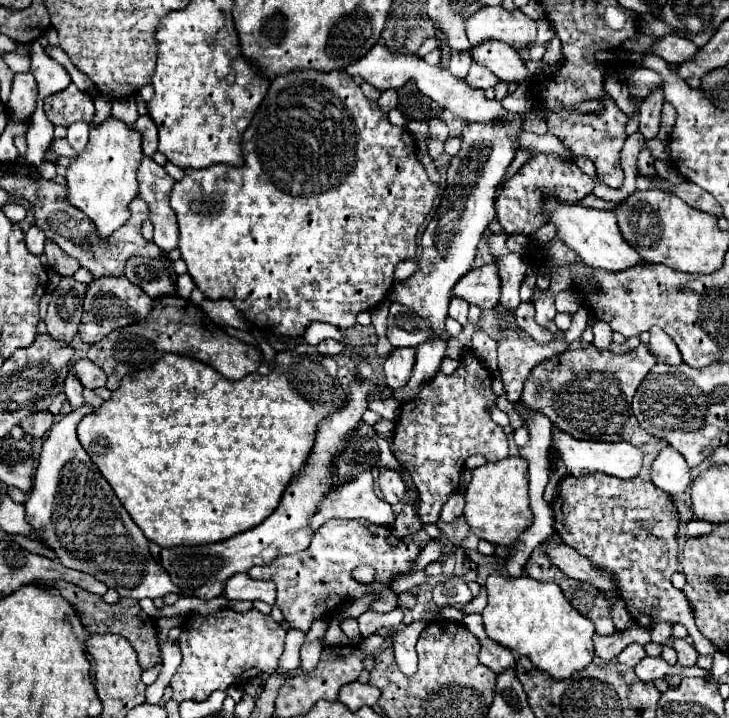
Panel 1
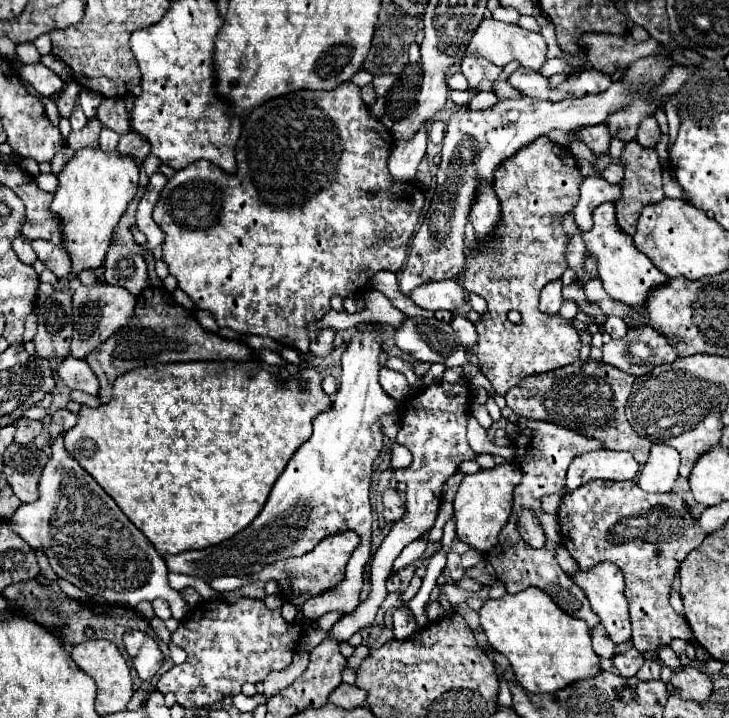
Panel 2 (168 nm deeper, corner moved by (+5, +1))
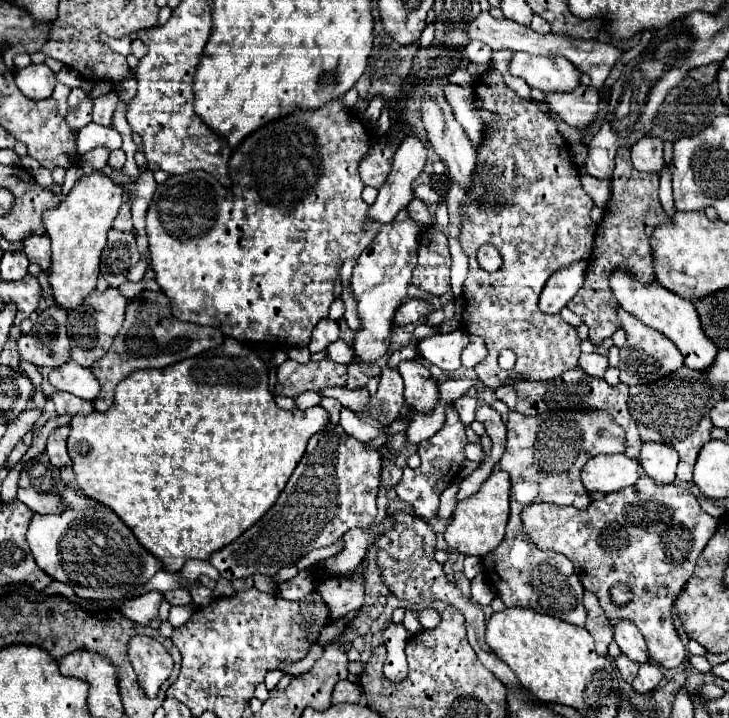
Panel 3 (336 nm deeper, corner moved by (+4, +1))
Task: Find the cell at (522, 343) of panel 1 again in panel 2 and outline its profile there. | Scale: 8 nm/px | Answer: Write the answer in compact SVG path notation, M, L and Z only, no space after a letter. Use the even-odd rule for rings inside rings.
M541 136L519 150L519 154L503 162L503 168L495 174L493 188L501 200L503 226L495 230L495 236L489 242L476 242L473 246L475 256L467 258L463 286L467 286L469 292L483 296L489 304L489 312L475 324L479 334L475 354L481 372L501 396L525 376L555 370L579 360L579 332L573 328L571 320L565 320L559 314L549 316L539 312L537 300L541 288L547 282L561 278L567 270L563 258L567 234L561 228L561 216L571 212L579 202L581 182L583 176L573 154L547 136ZM509 310L521 312L521 324L507 320Z

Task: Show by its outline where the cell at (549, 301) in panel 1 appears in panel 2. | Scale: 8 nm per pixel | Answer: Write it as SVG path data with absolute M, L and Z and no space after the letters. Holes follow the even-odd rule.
M553 280L549 282L543 290L541 290L541 298L539 298L539 310L545 314L557 314L559 308L563 304L563 296L561 296L561 280Z

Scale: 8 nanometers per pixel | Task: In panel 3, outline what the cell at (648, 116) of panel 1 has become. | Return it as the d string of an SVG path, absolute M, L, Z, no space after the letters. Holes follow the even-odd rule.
M646 138L636 142L632 148L632 162L634 168L640 172L652 172L658 174L664 170L664 158L662 158L662 142L656 142L656 138Z

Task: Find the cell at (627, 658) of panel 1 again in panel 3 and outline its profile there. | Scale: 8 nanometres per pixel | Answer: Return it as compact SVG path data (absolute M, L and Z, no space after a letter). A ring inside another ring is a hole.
M620 654L620 656L616 658L616 666L618 666L618 670L620 670L620 674L622 674L622 678L624 678L626 682L632 682L632 680L636 678L636 674L638 674L638 668L640 668L640 664L628 660L624 654Z

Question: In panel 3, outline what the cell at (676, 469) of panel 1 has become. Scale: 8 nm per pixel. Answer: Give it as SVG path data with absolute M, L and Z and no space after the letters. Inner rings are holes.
M642 442L638 462L644 468L646 476L650 476L656 482L674 482L676 478L678 454L668 444Z

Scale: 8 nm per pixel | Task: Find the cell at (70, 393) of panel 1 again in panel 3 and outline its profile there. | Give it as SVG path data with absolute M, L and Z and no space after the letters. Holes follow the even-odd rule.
M60 426L48 438L46 454L48 454L50 462L52 462L52 466L56 466L56 468L70 468L72 466L72 460L70 460L68 450L66 450L68 434L70 434L70 428L68 426Z

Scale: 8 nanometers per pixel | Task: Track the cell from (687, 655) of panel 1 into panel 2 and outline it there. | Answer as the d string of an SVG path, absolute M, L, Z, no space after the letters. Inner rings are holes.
M683 666L681 670L673 672L673 678L671 678L671 684L679 688L681 696L689 696L689 698L695 698L697 702L701 702L703 698L707 698L707 694L713 692L713 684L711 684L711 678L703 672L699 672L697 668L693 666Z

